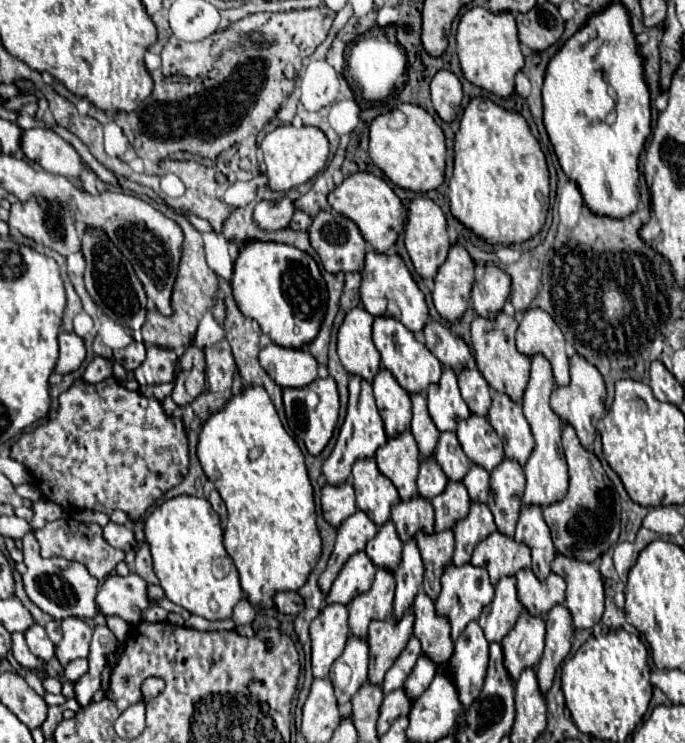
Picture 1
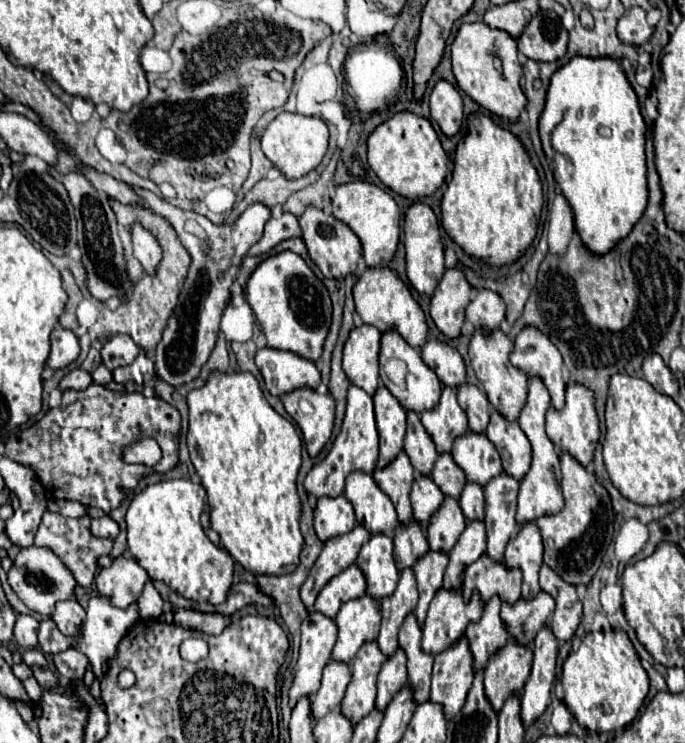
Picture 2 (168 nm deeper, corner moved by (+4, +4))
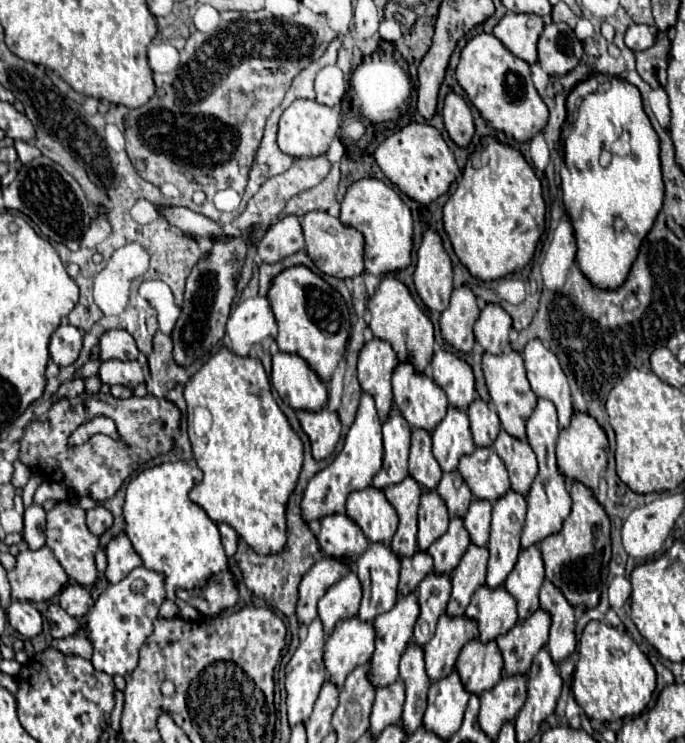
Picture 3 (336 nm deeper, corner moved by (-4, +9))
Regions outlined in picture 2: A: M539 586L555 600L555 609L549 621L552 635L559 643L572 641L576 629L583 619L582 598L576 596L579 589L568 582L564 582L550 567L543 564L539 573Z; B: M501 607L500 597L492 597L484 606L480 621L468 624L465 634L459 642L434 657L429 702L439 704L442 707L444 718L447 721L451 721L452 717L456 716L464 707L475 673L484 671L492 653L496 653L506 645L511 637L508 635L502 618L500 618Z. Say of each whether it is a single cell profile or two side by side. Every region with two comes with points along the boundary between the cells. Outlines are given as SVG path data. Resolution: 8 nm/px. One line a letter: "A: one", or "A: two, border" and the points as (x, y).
A: one
B: two, border (463, 637), (468, 644), (471, 654), (471, 668), (474, 673)

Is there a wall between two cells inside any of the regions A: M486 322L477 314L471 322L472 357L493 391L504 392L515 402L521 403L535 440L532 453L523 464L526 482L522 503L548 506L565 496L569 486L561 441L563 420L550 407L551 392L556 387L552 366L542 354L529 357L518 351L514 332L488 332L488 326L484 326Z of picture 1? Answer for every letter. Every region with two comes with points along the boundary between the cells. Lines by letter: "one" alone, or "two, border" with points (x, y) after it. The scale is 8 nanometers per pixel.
A: two, border (531, 357), (530, 371), (521, 403)

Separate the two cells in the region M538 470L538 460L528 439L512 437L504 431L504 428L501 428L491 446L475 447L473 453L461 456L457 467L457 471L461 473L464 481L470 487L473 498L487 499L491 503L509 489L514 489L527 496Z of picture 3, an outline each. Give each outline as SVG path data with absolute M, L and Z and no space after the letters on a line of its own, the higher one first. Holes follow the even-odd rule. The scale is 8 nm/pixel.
M501 428L491 447L506 465L511 489L527 496L539 470L536 454L530 447L528 439L512 437Z
M491 446L475 447L473 453L461 456L457 471L461 473L464 481L470 487L473 498L475 499L487 499L492 503L498 497L504 495L505 491L511 489L506 465L504 465L504 461L500 459Z

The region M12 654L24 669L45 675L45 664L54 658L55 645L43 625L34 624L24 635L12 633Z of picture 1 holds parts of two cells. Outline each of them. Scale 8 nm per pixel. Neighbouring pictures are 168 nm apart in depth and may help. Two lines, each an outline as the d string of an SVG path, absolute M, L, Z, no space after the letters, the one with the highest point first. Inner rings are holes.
M32 625L32 628L29 628L23 636L28 648L30 648L30 652L37 656L39 660L48 662L50 658L54 658L55 645L52 643L52 640L49 640L43 625Z
M12 633L12 654L18 664L24 669L37 671L41 676L45 675L45 664L30 652L24 636L19 633Z

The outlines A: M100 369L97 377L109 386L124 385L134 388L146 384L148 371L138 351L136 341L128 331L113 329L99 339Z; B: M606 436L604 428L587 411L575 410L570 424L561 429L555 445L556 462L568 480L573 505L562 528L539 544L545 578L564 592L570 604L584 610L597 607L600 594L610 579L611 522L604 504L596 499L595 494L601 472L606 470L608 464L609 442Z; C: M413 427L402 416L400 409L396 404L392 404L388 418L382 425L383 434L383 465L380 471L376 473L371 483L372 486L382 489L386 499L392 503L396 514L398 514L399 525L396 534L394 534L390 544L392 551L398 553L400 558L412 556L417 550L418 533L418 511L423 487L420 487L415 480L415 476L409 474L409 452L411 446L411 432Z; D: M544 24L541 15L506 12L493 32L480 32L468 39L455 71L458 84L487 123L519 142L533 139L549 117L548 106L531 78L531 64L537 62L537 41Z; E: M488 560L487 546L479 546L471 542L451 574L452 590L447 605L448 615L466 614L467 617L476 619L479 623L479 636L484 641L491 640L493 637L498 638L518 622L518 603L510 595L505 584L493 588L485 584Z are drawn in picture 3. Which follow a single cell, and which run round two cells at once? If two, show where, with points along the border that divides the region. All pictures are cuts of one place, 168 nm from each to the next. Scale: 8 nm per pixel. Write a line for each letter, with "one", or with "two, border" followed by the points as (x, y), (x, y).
A: two, border (141, 357), (128, 360), (111, 358), (101, 362)
B: two, border (568, 481), (571, 479), (579, 480), (595, 491)
C: two, border (408, 475), (398, 482), (389, 483), (383, 490)
D: two, border (493, 32), (514, 54), (530, 64)
E: two, border (484, 584), (473, 593), (465, 613)

